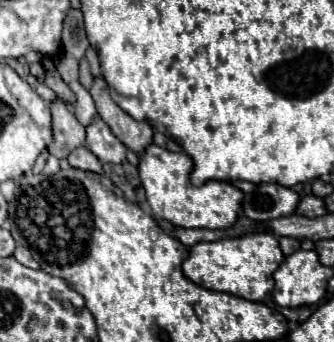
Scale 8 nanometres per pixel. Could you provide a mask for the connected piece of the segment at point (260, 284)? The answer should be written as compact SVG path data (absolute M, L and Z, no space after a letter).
M252 232L238 238L224 238L218 242L200 242L190 248L190 256L184 260L182 270L188 280L194 284L214 290L240 296L244 300L260 302L272 292L272 274L282 264L284 254L278 246L276 236L266 232Z

